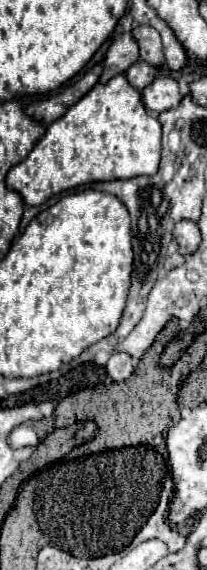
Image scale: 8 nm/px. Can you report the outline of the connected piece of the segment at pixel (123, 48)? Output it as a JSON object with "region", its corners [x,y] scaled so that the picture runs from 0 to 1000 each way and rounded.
{"region":[[[585,60],[565,63],[517,95],[507,95],[507,105],[498,105],[498,126],[488,126],[488,137],[478,144],[488,147],[517,147],[546,133],[604,126],[633,112],[652,112],[671,105],[671,84],[643,70],[633,60]]]}

